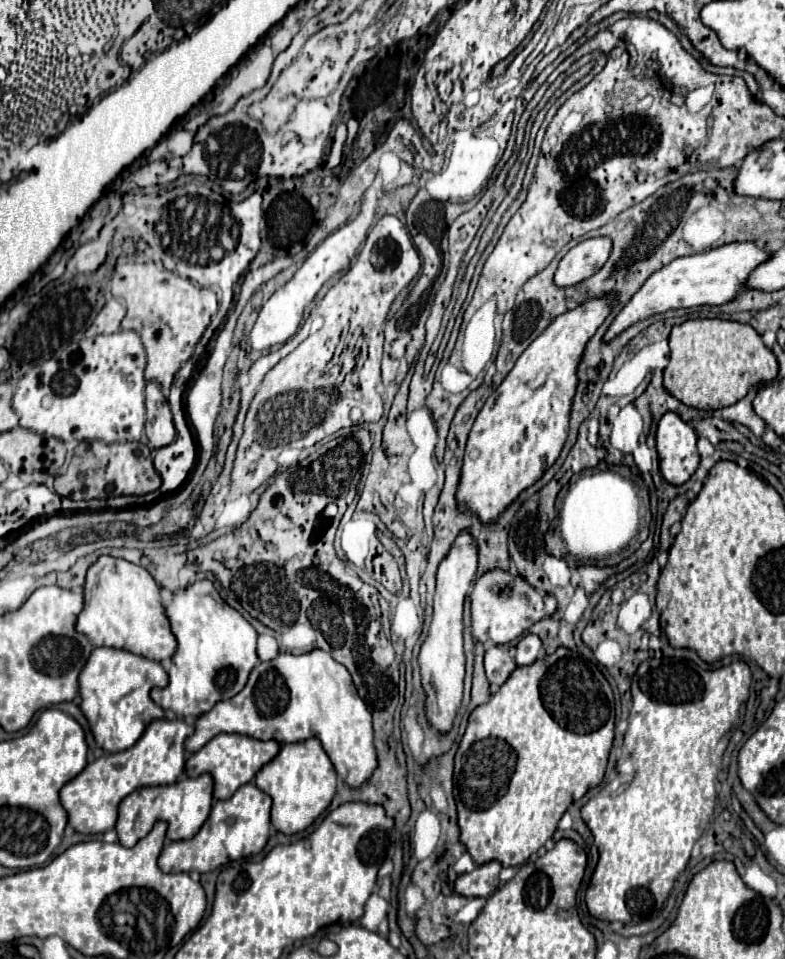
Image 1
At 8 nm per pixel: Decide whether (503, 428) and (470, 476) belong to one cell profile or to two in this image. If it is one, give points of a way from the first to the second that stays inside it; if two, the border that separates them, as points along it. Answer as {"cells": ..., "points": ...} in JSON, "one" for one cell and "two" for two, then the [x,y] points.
{"cells":"one","points":[[479,468]]}

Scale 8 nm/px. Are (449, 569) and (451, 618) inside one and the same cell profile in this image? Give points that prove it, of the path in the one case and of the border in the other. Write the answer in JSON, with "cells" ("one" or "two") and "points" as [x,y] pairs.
{"cells":"one","points":[[449,594]]}

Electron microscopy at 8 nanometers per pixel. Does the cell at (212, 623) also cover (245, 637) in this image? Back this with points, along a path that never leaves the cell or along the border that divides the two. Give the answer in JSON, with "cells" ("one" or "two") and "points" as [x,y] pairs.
{"cells":"one","points":[[229,632]]}

